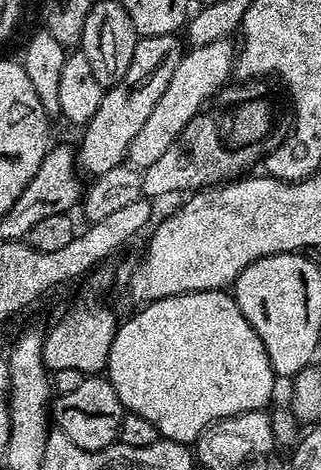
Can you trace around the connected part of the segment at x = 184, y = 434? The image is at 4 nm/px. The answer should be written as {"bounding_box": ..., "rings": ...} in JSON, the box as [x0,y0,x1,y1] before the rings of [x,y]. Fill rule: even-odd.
{"bounding_box":[105,291,276,446],"rings":[[[229,291],[185,292],[179,296],[166,296],[163,300],[149,301],[145,306],[139,308],[142,309],[135,316],[128,317],[126,321],[123,319],[119,323],[118,331],[115,332],[114,341],[110,347],[105,371],[116,394],[120,394],[120,402],[126,412],[134,412],[140,418],[152,422],[152,426],[156,426],[159,437],[190,446],[197,441],[198,435],[214,421],[223,420],[226,416],[239,416],[241,412],[260,412],[267,407],[266,403],[274,396],[274,383],[276,383],[274,367],[264,350],[264,342],[260,342],[256,330],[252,330],[248,318],[244,318],[240,306]]]}

